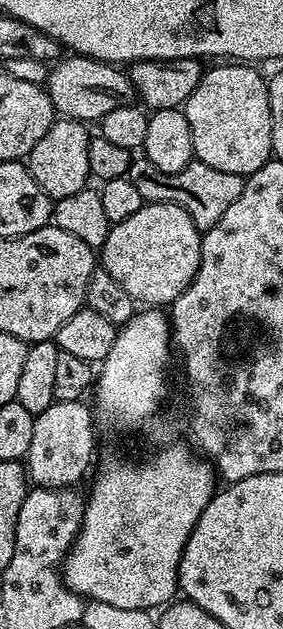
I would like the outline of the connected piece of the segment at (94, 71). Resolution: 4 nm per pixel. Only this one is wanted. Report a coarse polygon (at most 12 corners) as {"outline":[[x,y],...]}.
{"outline":[[76,53],[43,84],[58,116],[100,121],[134,102],[120,66]]}

